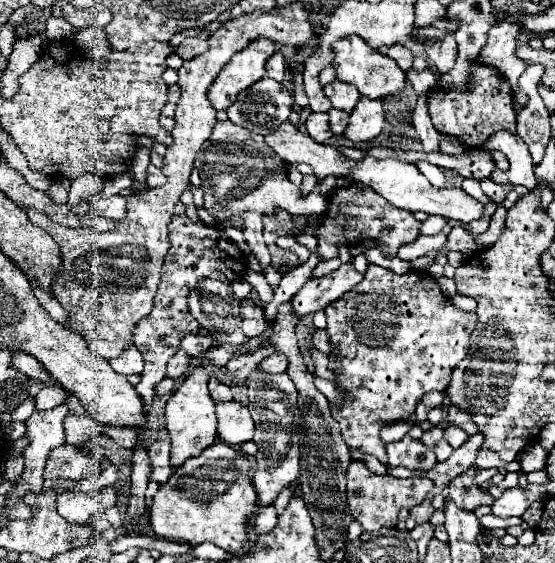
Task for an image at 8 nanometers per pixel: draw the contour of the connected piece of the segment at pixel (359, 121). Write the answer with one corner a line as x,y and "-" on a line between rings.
360,98
360,102
356,104
354,112
350,114
350,124
344,132
344,136
348,140
352,140
354,144
360,142
370,142
374,140
382,128
384,128
384,104
382,100
370,100
370,98

